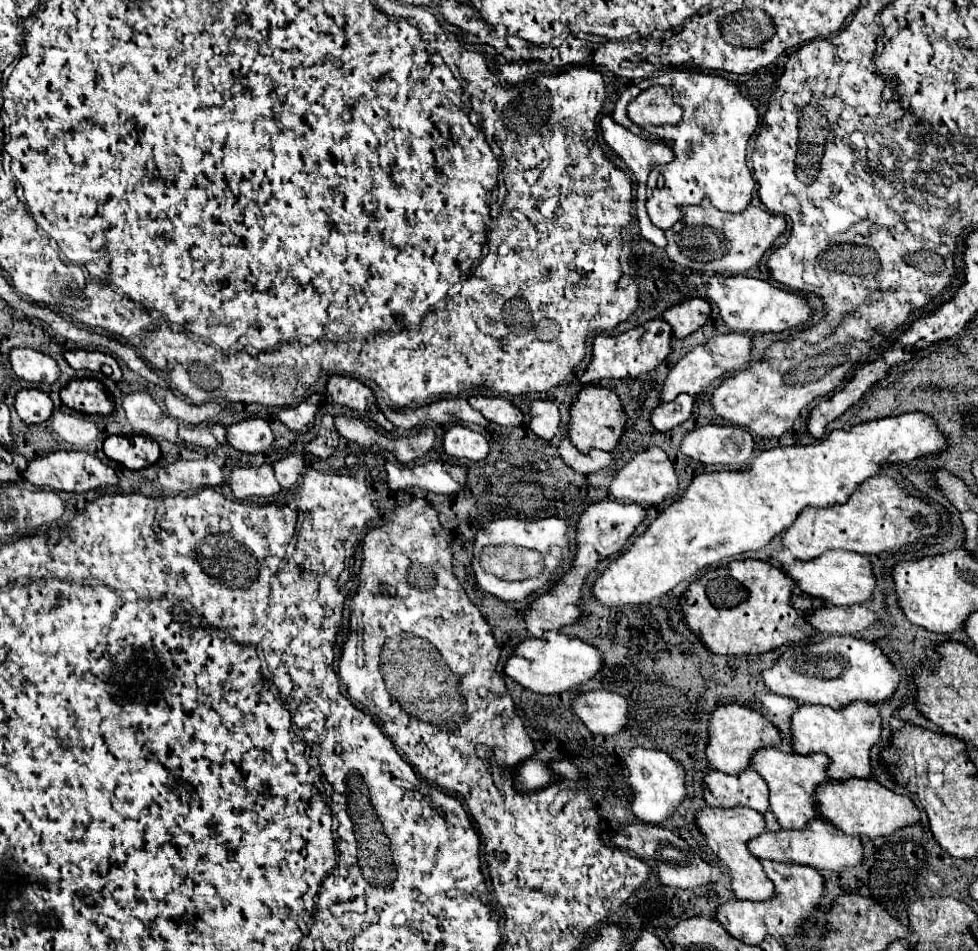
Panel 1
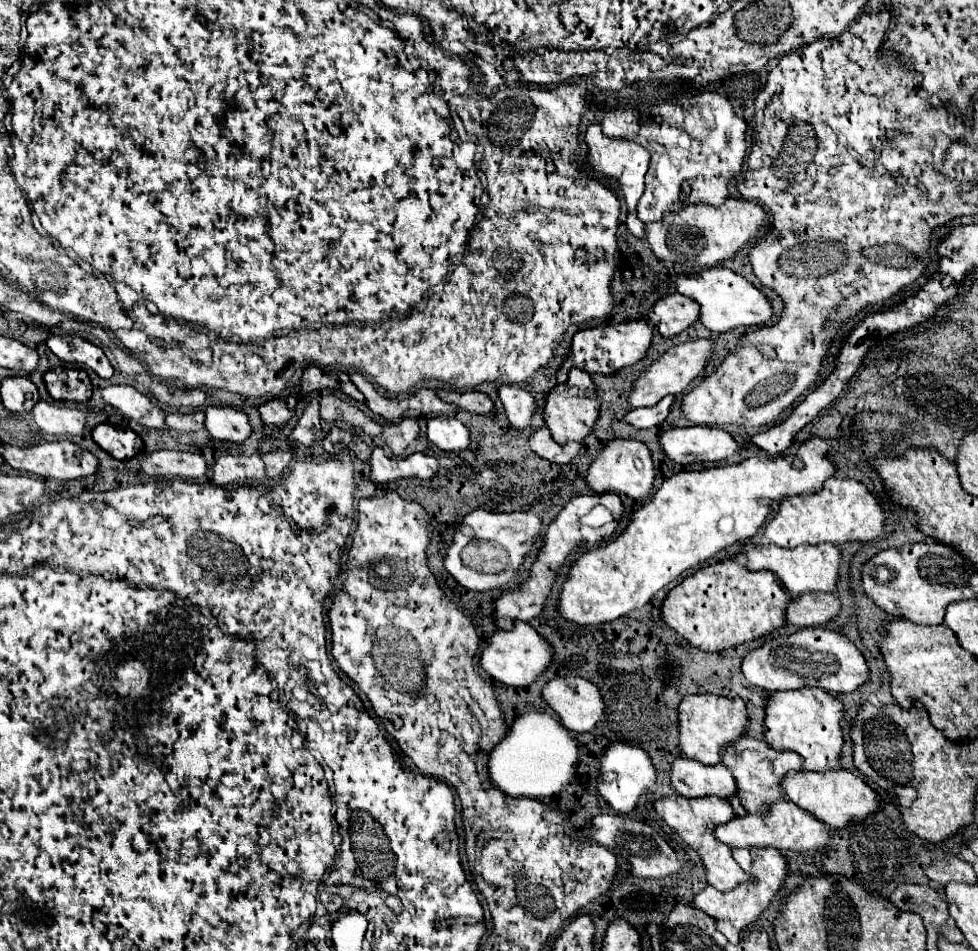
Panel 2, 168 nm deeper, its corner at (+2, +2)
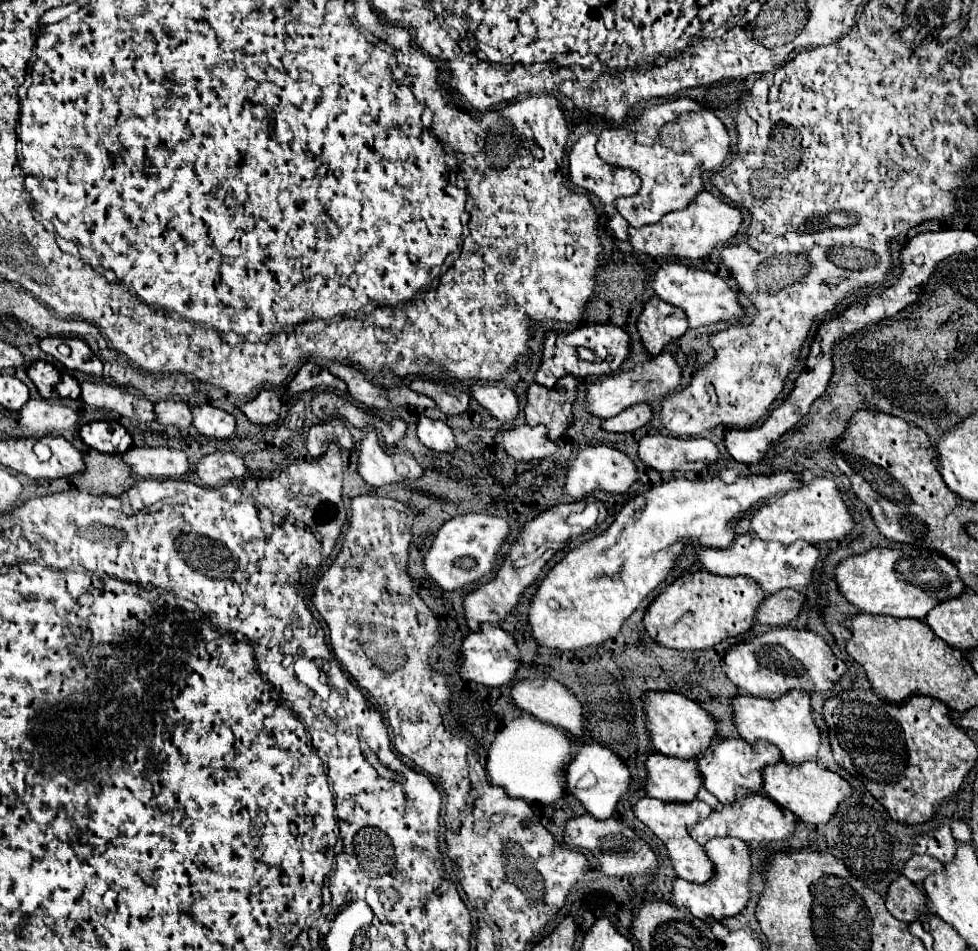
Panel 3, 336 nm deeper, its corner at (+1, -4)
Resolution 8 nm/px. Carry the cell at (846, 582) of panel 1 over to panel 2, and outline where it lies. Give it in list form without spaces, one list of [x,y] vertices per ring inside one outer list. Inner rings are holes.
[[[775,545],[775,549],[765,551],[765,569],[767,569],[767,557],[769,557],[769,565],[775,561],[773,573],[779,577],[781,585],[793,597],[801,597],[803,593],[817,593],[817,591],[833,593],[837,589],[841,551],[835,545],[799,545],[795,549],[783,549]]]

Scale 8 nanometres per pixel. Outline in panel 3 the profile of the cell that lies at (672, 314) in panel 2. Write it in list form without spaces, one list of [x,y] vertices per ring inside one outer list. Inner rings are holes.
[[[652,297],[644,305],[644,311],[640,313],[636,327],[648,355],[656,357],[670,341],[684,335],[684,331],[688,329],[688,319],[684,311],[680,311],[678,307],[672,307]]]

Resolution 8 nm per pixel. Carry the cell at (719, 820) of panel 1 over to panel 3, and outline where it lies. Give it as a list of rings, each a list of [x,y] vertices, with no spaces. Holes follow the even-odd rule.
[[[644,797],[632,807],[632,811],[666,845],[670,863],[672,863],[678,877],[692,881],[692,883],[706,883],[714,875],[712,861],[706,857],[704,849],[686,831],[686,825],[696,825],[698,821],[706,819],[712,813],[712,809],[706,803],[702,803],[698,799],[694,799],[692,803],[666,803],[660,799]]]

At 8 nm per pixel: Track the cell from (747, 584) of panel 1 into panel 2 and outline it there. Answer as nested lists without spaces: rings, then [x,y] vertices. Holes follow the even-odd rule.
[[[727,559],[707,565],[669,591],[663,601],[663,621],[701,651],[723,651],[751,643],[787,625],[785,609],[793,597],[767,571],[749,571]]]

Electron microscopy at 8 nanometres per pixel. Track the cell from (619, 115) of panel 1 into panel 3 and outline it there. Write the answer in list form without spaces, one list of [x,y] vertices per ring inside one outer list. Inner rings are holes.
[[[680,97],[646,107],[636,123],[602,131],[596,153],[606,163],[638,173],[642,181],[640,191],[632,197],[616,199],[614,207],[630,227],[644,227],[656,223],[670,211],[688,207],[688,203],[704,189],[702,175],[720,169],[728,157],[730,135],[712,111],[692,99]]]

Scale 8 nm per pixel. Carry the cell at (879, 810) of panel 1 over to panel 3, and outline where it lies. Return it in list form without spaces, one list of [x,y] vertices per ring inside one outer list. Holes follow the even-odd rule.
[[[780,761],[780,763],[776,763],[776,765],[764,769],[764,793],[766,793],[772,801],[776,801],[780,807],[790,809],[800,821],[818,825],[818,823],[826,823],[826,821],[832,819],[832,815],[836,813],[838,803],[840,803],[844,797],[850,795],[850,783],[844,781],[838,773],[832,773],[832,771],[828,771],[828,769],[822,769],[816,761],[802,763],[800,767],[792,767],[792,763]]]

